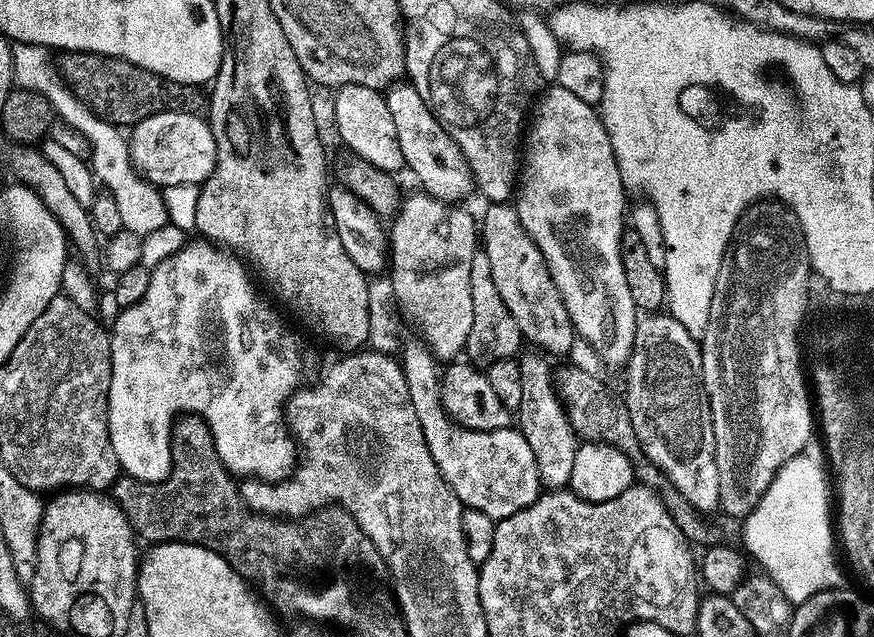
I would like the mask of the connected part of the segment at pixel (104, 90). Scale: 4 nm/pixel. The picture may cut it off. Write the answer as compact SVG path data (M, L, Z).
M66 52L59 57L58 67L64 83L92 112L121 130L131 130L163 112L201 115L209 107L210 96L195 84L171 84L145 68L134 66L113 56L89 52Z

